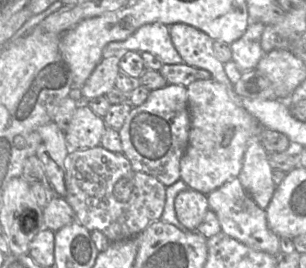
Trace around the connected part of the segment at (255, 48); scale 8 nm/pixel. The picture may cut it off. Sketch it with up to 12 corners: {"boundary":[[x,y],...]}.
{"boundary":[[251,22],[230,45],[241,73],[256,68],[261,48],[265,24]]}

